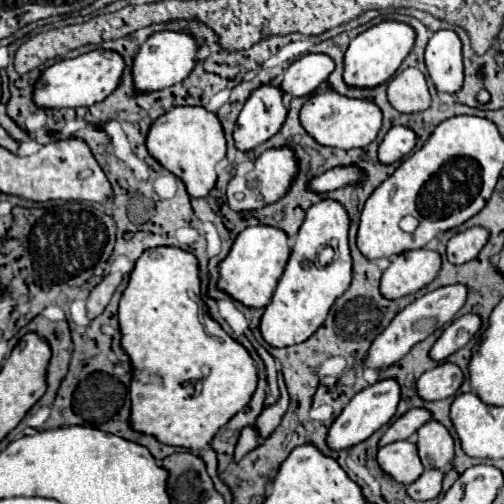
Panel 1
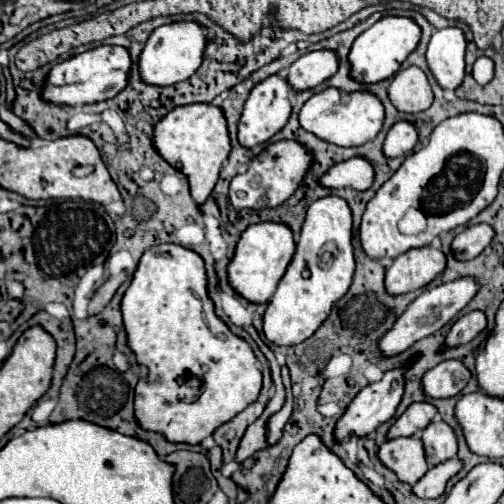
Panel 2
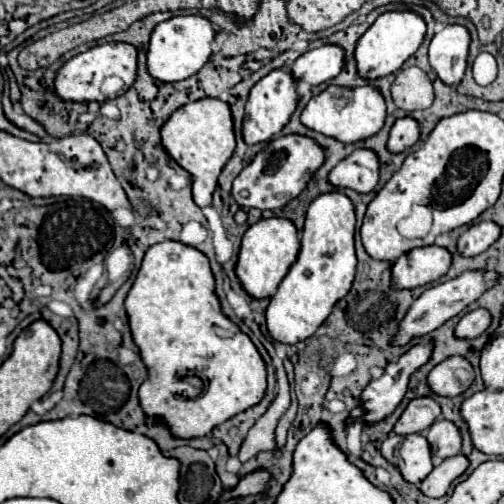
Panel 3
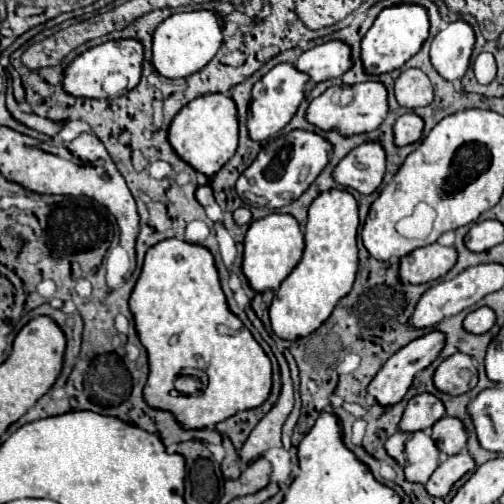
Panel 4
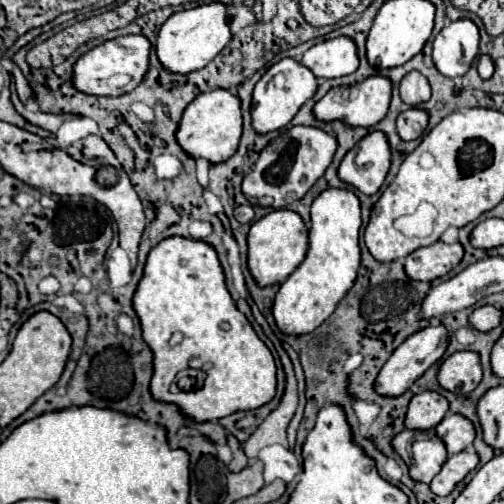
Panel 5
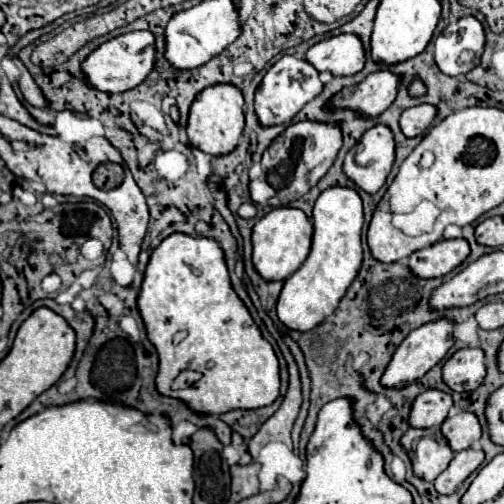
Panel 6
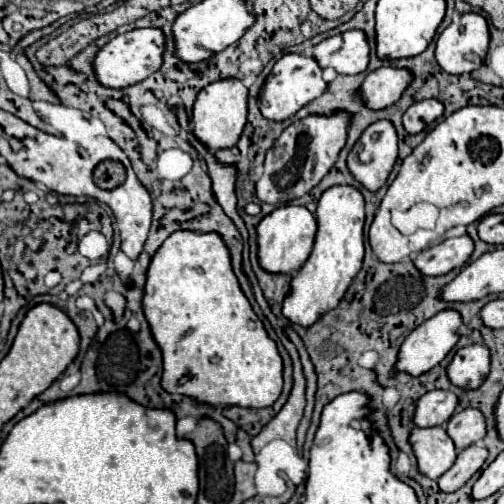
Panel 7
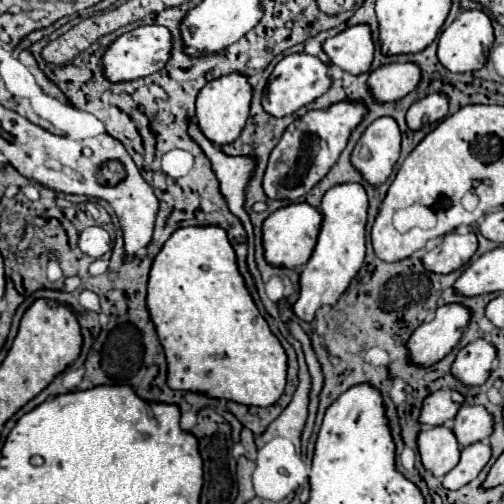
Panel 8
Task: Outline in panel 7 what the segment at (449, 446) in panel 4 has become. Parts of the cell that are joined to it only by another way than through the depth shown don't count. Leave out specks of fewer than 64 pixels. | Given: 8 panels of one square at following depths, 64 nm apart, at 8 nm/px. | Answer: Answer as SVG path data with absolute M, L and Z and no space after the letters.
M464 408L450 418L446 430L456 448L464 450L486 436L486 420L478 408Z

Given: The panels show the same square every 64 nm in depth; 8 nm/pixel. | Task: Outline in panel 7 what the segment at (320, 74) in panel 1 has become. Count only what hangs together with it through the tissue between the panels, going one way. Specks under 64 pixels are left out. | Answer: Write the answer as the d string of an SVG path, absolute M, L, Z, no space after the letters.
M348 30L322 40L314 48L314 58L322 68L332 66L340 74L360 74L368 68L370 44L362 30Z

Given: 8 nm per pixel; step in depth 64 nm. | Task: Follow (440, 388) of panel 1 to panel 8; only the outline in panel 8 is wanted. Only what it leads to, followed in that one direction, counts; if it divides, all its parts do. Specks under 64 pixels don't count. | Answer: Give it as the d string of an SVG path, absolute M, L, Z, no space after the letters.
M484 338L474 340L458 352L452 364L452 374L468 386L480 386L488 380L496 356L498 352L492 342Z

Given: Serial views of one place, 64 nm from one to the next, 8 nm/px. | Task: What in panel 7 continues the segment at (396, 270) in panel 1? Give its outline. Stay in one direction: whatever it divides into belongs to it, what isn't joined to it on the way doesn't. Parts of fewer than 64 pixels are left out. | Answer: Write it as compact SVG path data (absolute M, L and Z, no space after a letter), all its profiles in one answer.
M464 234L458 238L446 238L442 244L422 250L414 258L414 264L420 268L420 272L428 276L442 276L454 268L464 266L472 252L474 242L468 234Z

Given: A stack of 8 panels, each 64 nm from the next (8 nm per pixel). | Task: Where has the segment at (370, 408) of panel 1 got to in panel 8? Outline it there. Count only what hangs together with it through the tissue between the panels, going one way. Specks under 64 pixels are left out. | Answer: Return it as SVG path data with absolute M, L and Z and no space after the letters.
M444 304L436 310L432 322L424 322L408 340L414 364L428 366L444 358L468 330L472 312L462 304Z

